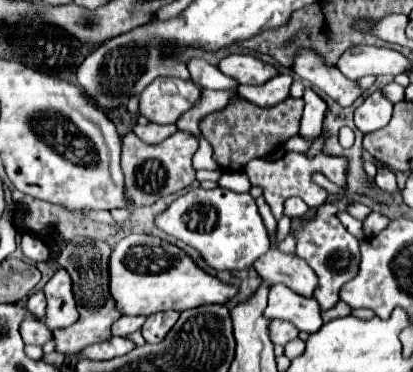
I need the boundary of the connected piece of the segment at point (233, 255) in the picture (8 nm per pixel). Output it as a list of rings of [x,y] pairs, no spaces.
[[[194,187],[178,197],[162,215],[156,225],[174,235],[176,239],[196,247],[204,261],[214,269],[246,269],[260,255],[270,249],[266,225],[250,193],[234,193],[230,189],[202,189]]]

